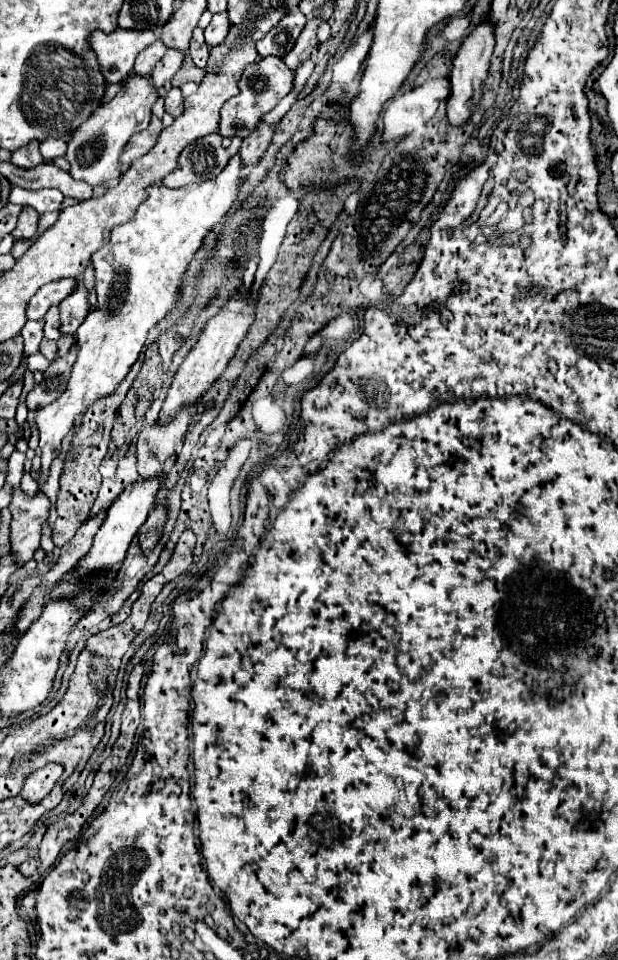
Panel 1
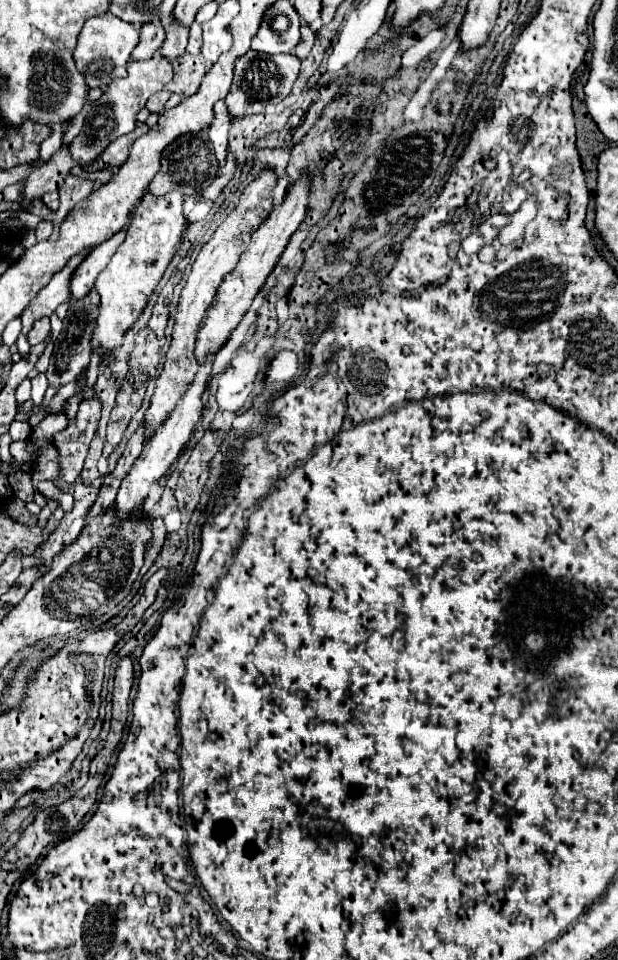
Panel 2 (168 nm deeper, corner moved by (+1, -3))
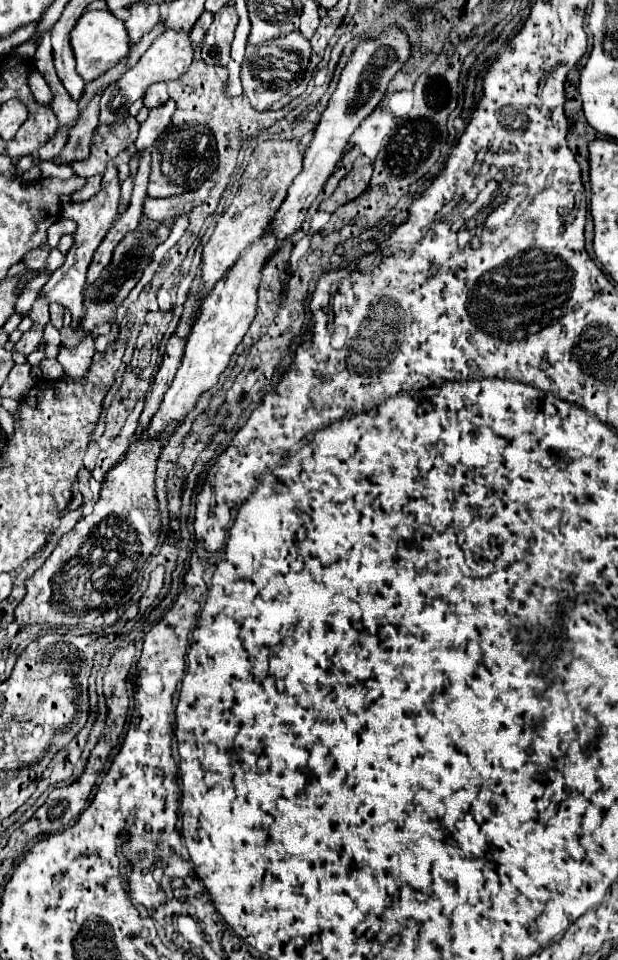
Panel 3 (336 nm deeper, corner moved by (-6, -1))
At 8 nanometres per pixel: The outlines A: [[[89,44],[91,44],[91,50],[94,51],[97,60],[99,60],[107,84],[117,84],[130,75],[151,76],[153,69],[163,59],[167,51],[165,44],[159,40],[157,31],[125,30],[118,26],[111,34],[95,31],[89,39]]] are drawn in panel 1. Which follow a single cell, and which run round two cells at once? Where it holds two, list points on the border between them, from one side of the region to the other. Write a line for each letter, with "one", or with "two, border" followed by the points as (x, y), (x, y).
A: two, border (158, 39), (138, 54), (134, 60), (131, 74)

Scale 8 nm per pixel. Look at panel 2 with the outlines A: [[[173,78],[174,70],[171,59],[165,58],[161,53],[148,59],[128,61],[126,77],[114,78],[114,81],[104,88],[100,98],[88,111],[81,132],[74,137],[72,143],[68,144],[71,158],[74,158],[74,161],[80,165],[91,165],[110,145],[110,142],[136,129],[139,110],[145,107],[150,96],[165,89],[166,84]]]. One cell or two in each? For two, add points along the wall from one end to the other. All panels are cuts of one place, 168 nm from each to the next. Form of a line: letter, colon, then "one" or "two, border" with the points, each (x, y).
A: one

